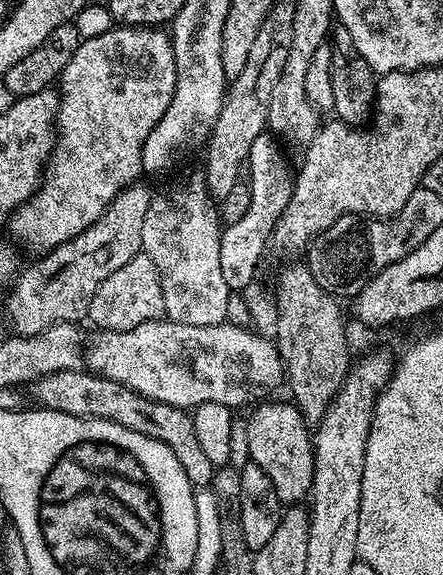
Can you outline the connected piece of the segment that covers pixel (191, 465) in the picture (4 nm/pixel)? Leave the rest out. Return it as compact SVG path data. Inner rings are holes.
M86 369L49 373L30 384L29 395L34 402L35 399L39 402L36 404L40 408L60 411L69 417L104 419L113 425L133 429L133 433L145 433L145 437L153 437L169 445L169 449L173 449L173 457L181 461L181 469L185 469L185 477L189 477L192 487L210 488L217 468L211 464L209 457L205 457L201 444L197 442L197 433L193 430L190 410L165 405L165 401L153 401L117 381L106 379L105 376L94 374Z

